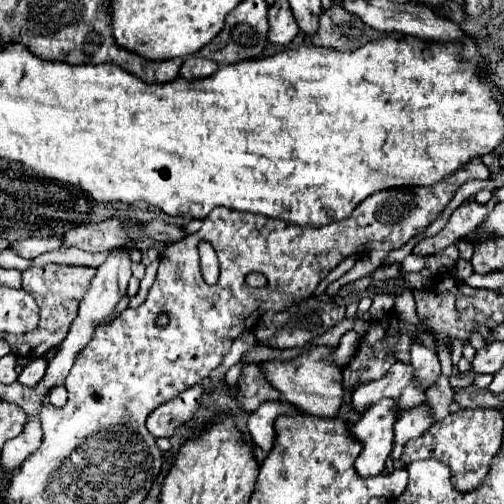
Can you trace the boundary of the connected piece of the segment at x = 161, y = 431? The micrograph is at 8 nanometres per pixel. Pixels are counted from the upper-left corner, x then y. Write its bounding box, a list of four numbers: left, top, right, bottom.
[147,383,205,437]

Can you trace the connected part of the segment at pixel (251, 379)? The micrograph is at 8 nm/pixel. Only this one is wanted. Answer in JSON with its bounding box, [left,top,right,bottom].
[237,363,281,413]

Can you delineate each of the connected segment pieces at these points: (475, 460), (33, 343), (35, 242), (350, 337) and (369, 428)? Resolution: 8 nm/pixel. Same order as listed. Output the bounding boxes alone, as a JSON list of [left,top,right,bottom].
[[401,407,503,491],[3,265,95,359],[11,237,63,259],[333,329,359,367],[351,399,397,477]]

